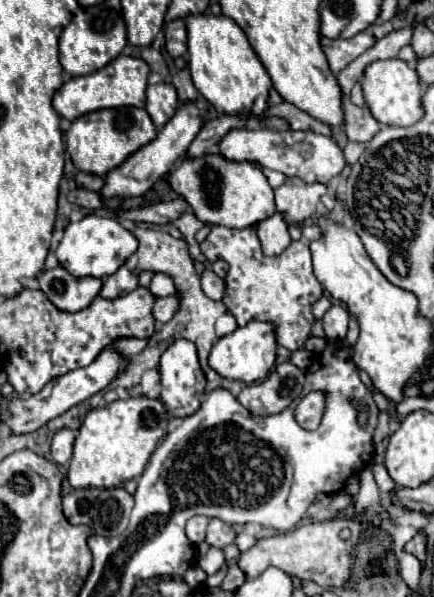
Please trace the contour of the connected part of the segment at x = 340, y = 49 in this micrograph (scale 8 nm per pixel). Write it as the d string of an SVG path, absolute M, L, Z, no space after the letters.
M367 30L356 34L354 38L320 38L320 46L328 58L328 64L334 74L338 74L342 68L346 68L354 58L358 58L364 50L368 50L374 44L374 36Z

